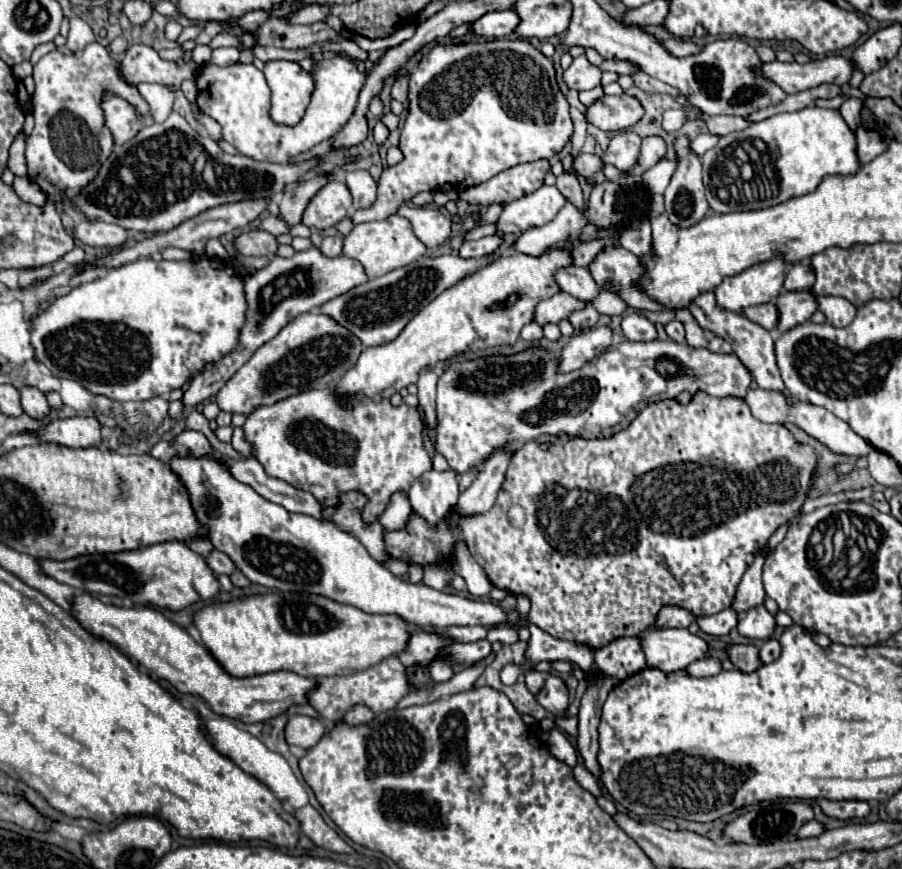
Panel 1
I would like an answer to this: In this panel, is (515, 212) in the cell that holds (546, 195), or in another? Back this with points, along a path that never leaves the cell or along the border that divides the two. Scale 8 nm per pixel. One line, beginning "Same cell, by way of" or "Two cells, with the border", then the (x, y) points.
Same cell, by way of (530, 206)

